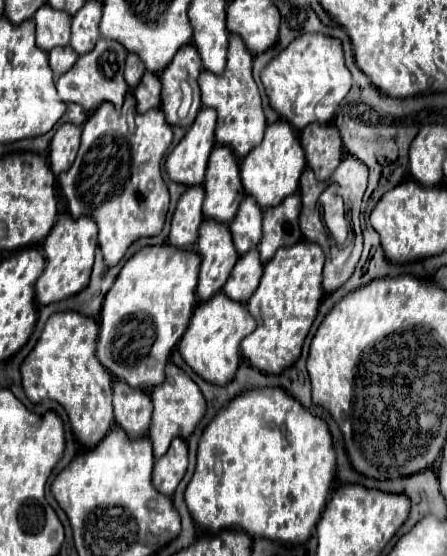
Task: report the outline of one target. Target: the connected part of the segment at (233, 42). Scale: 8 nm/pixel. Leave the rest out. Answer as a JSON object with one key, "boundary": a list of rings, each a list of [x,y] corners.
{"boundary":[[[230,34],[228,64],[226,64],[224,72],[212,74],[208,70],[202,70],[198,84],[200,84],[200,92],[202,92],[202,104],[210,106],[218,112],[216,142],[230,146],[240,158],[244,158],[254,146],[258,146],[262,142],[266,118],[264,118],[258,86],[252,78],[252,54],[248,52],[248,48],[244,46],[244,42],[238,34]]]}

